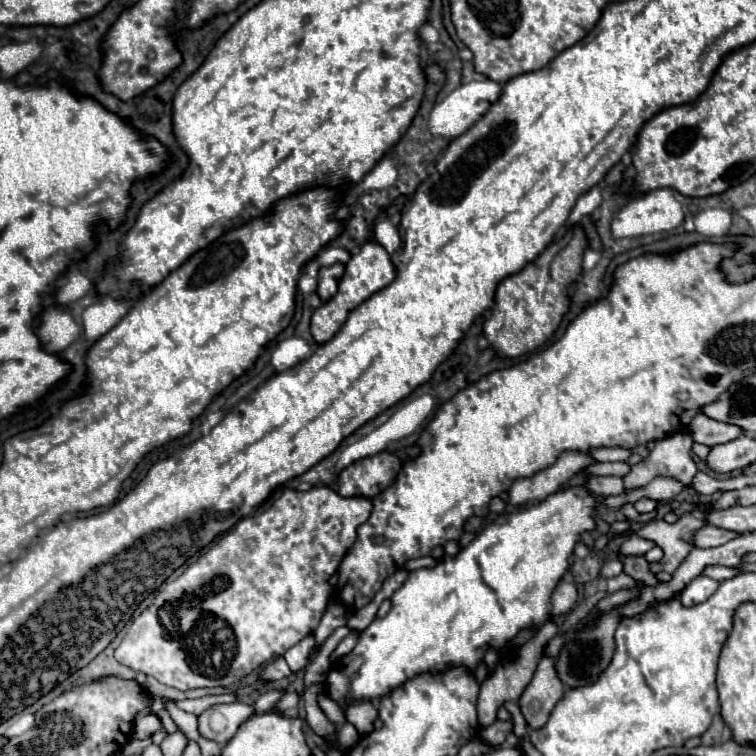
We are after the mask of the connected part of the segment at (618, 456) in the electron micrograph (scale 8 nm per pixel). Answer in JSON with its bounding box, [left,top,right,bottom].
[590,448,632,462]

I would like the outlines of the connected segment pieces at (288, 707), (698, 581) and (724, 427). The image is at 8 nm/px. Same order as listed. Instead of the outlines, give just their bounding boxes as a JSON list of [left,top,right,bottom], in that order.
[[276,692,300,716],[680,576,720,606],[690,414,742,446]]

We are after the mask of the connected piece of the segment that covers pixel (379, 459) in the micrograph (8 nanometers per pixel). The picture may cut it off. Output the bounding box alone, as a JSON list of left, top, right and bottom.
[336,452,402,500]

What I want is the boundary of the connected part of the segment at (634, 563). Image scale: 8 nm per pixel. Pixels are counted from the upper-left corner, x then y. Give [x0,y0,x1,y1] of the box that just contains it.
[624,556,658,586]

